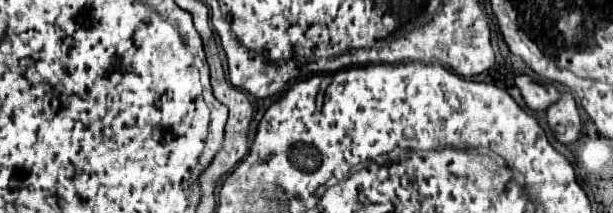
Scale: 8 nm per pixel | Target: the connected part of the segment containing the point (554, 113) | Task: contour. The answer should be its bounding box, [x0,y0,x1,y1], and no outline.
[547,92,581,144]

